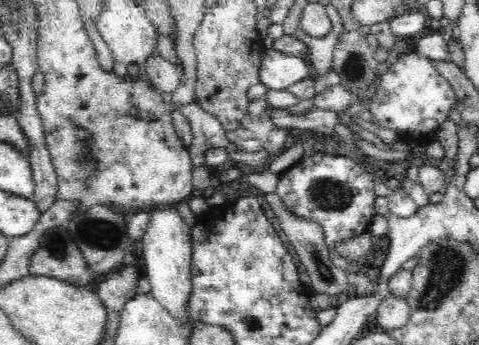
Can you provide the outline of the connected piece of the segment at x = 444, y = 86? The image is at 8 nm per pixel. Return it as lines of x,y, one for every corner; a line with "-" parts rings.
409,52
391,60
391,65
377,80
362,106
373,114
373,123
391,130
398,139
411,146
429,144
431,134
448,120
452,107
456,104
456,94
449,81
431,64
431,61
417,52

